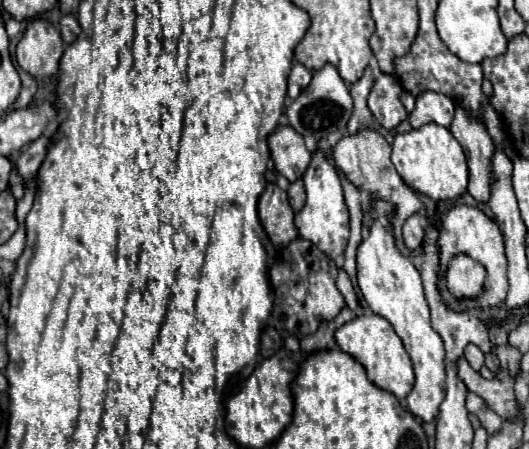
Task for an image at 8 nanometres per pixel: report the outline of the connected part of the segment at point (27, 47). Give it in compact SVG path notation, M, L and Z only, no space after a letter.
M36 18L26 26L22 40L16 46L16 60L34 78L56 76L62 52L60 30L48 20Z

